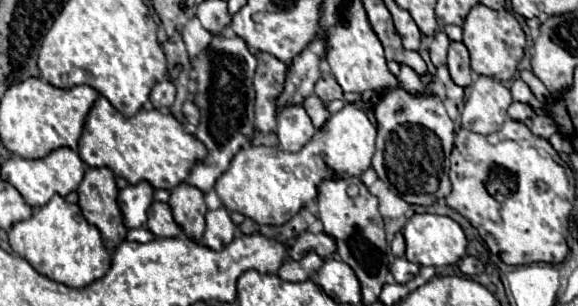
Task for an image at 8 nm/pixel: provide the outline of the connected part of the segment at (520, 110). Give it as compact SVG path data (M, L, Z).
M513 101L511 107L509 107L509 117L515 119L515 121L529 121L533 117L533 109L527 105L527 103L519 103L519 101Z

